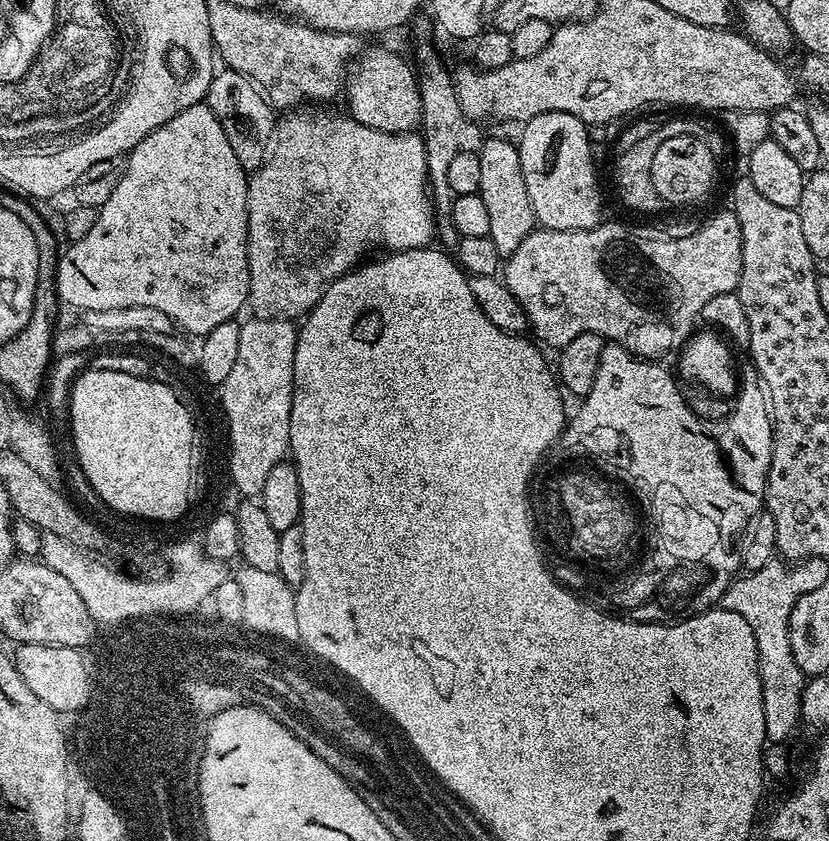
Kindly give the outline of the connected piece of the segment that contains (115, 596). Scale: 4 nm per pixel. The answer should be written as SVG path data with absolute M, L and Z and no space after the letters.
M50 534L46 544L41 544L39 559L50 566L50 570L58 570L70 586L74 586L78 598L86 602L86 610L91 609L92 613L100 616L100 620L124 620L124 616L138 616L145 612L179 612L181 617L188 618L191 612L199 610L198 602L202 601L204 596L208 598L215 597L218 586L222 586L224 580L229 579L230 572L227 572L225 561L215 560L205 554L203 547L192 540L180 540L177 544L169 543L166 548L166 559L172 565L172 571L169 579L155 580L155 583L137 583L136 580L128 581L124 576L116 576L116 572L104 572L96 560L88 560L88 556L80 556L76 552L78 546L68 548L68 542Z

